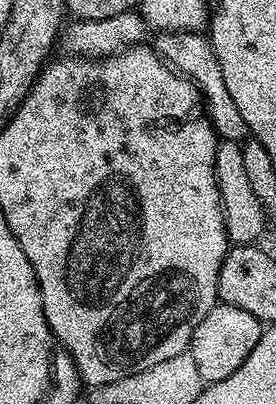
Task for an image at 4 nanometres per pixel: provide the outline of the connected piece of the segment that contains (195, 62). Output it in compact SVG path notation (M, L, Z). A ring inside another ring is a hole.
M193 31L186 32L187 35L173 37L171 35L161 36L157 43L156 50L165 61L173 66L180 74L189 76L199 87L205 98L208 117L211 124L216 129L216 134L227 141L240 142L247 135L247 128L241 113L237 110L237 105L225 86L224 75L221 73L219 60L215 55L215 50L211 48L210 42L203 36L195 35Z

